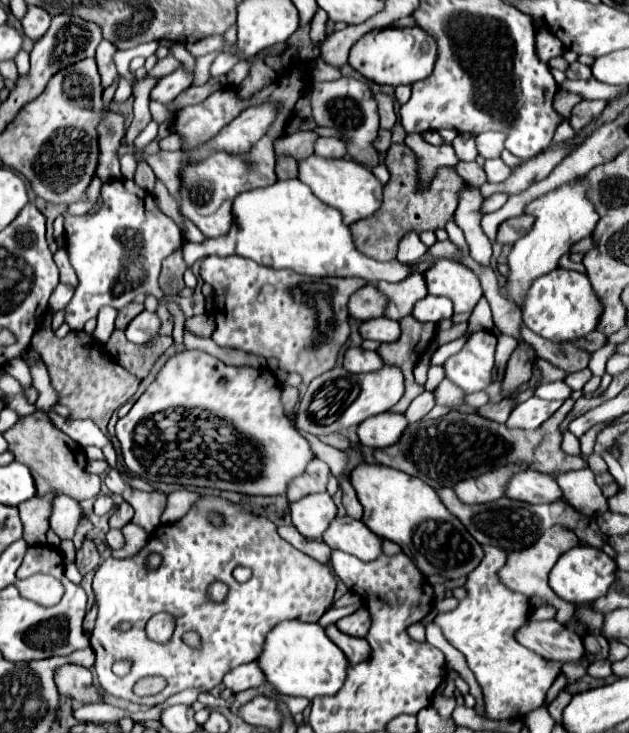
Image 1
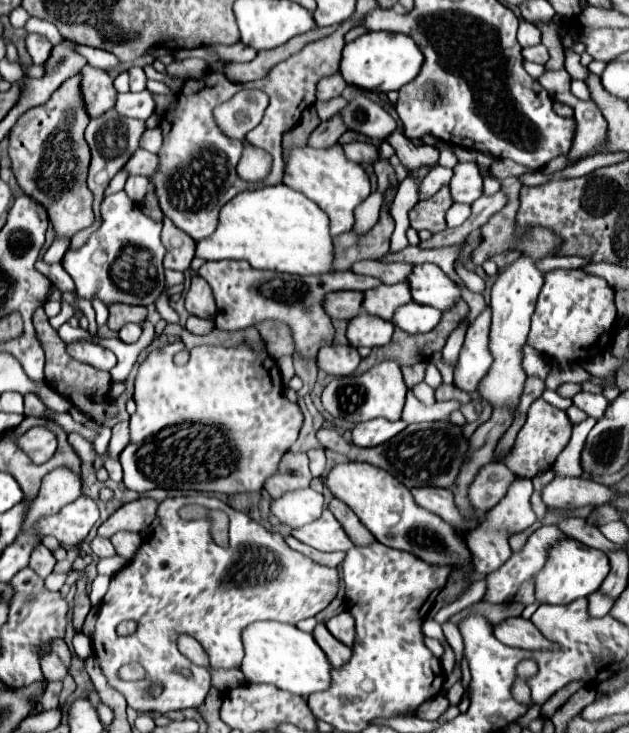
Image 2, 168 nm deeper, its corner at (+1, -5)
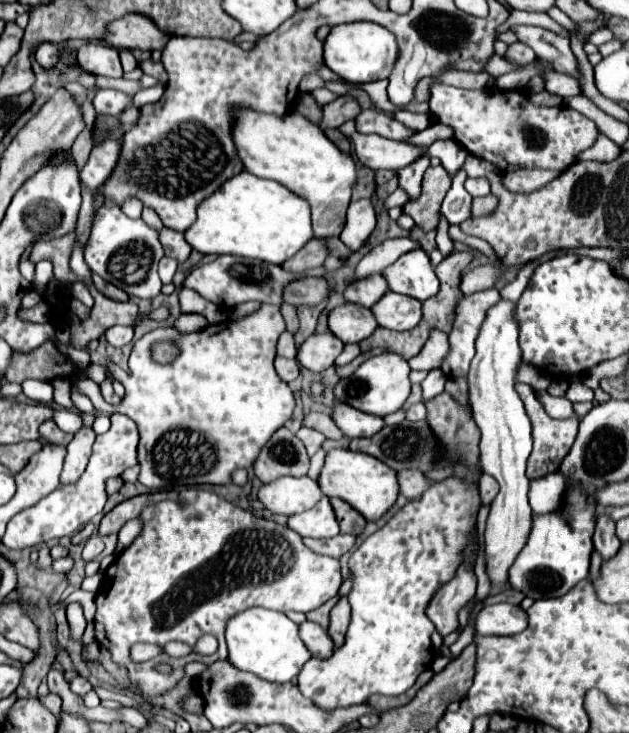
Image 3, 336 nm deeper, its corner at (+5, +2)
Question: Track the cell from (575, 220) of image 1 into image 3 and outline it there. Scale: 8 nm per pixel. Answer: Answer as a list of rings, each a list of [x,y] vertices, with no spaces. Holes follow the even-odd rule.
[[[501,300],[487,312],[477,338],[477,354],[469,370],[469,404],[481,430],[481,468],[485,474],[495,476],[501,486],[499,494],[491,502],[491,512],[483,532],[485,572],[493,588],[501,588],[507,582],[509,568],[527,544],[533,520],[533,512],[527,502],[529,478],[525,476],[525,462],[531,454],[531,422],[515,392],[515,372],[521,364],[521,350],[513,310],[513,302]]]

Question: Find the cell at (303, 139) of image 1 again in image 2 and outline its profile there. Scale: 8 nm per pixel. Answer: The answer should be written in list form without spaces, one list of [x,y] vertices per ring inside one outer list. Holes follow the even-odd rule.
[[[335,115],[333,119],[321,123],[311,135],[307,145],[313,149],[329,149],[333,145],[337,145],[339,137],[347,131],[347,127],[343,125],[343,121],[339,121],[339,115]]]

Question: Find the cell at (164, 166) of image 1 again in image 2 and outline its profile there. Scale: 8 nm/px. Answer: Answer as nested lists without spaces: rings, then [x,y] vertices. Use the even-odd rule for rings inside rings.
[[[137,149],[133,155],[131,155],[131,161],[127,161],[127,171],[129,175],[135,173],[135,175],[145,175],[147,179],[151,179],[157,169],[159,169],[159,157],[145,151],[145,149]]]

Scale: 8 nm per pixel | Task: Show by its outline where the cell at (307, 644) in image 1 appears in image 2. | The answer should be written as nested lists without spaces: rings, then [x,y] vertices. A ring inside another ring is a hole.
[[[257,621],[243,631],[245,659],[241,665],[243,675],[251,683],[269,683],[293,695],[307,699],[311,693],[327,691],[331,687],[331,663],[311,633],[295,625],[277,621]]]

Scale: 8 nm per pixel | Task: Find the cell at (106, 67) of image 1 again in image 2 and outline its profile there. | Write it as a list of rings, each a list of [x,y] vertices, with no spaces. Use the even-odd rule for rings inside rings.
[[[85,65],[81,69],[81,75],[83,75],[83,97],[87,101],[87,113],[91,113],[91,117],[99,117],[107,109],[113,109],[117,101],[117,91],[113,87],[113,79],[109,77],[109,73],[99,67]]]

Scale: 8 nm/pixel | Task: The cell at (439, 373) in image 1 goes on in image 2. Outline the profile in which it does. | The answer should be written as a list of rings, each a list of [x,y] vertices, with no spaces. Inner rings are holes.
[[[459,325],[451,337],[447,339],[445,346],[442,350],[442,360],[447,364],[452,364],[457,361],[461,345],[463,345],[463,337],[465,337],[465,327]]]

